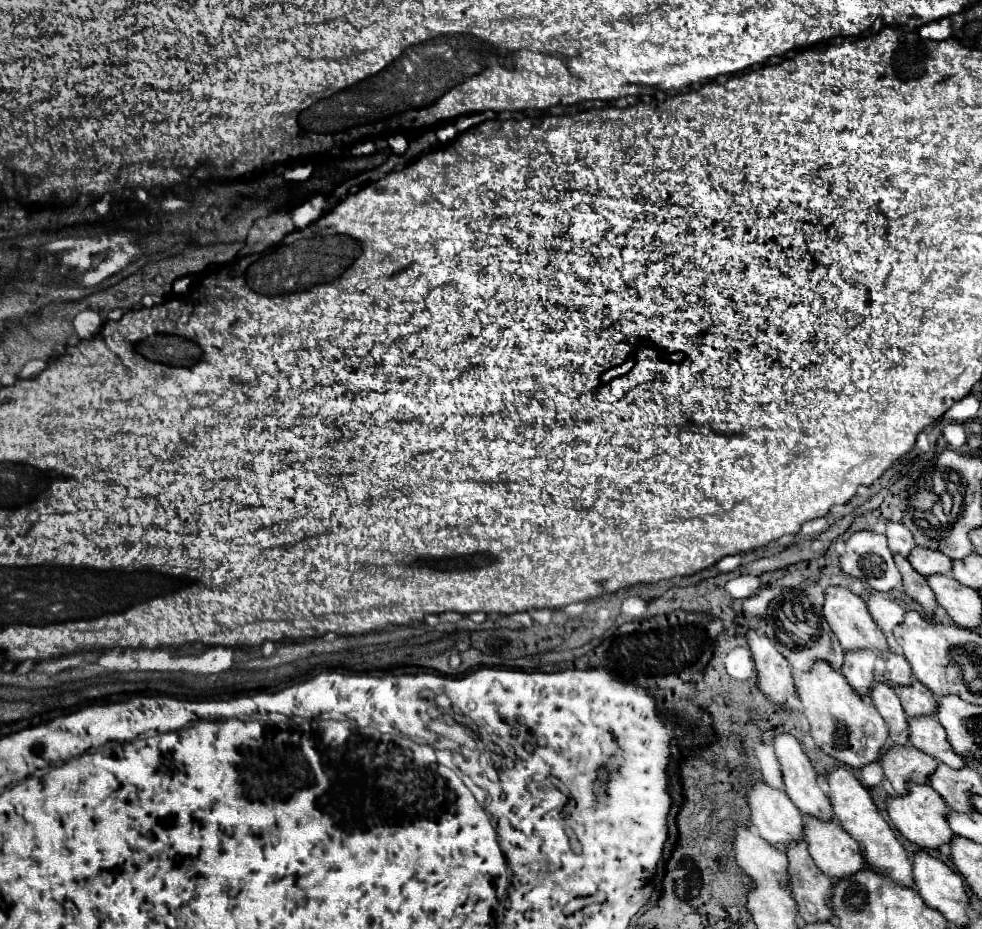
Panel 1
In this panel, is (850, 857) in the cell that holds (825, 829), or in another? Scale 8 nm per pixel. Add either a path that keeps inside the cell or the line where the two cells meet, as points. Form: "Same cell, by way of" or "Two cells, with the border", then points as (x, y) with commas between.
Same cell, by way of (840, 855)

